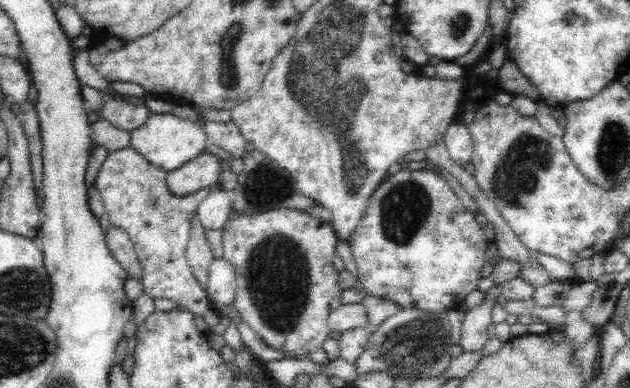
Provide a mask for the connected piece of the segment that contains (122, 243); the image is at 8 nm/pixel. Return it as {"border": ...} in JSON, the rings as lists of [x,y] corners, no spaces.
{"border":[[[111,226],[106,232],[106,243],[115,260],[125,269],[129,277],[141,281],[143,267],[137,259],[130,236],[118,226]]]}

